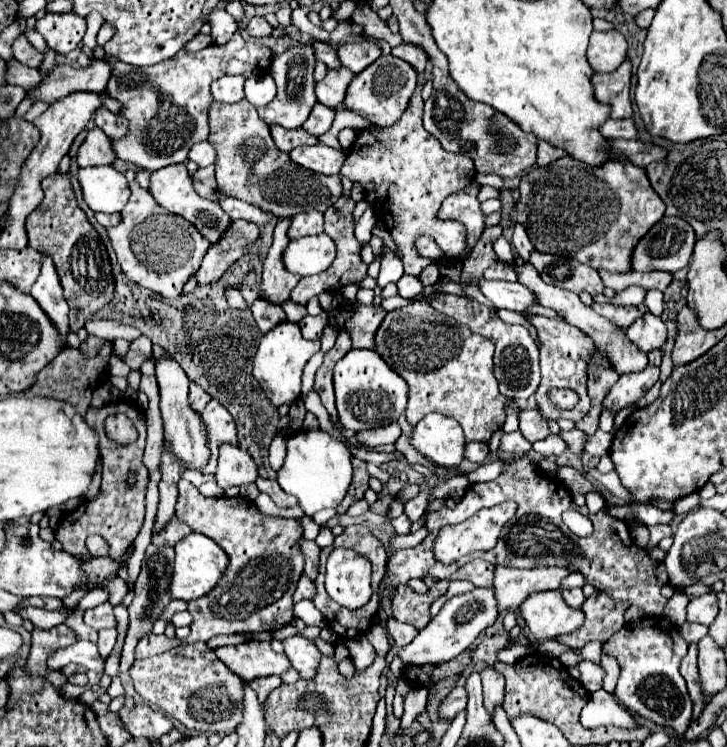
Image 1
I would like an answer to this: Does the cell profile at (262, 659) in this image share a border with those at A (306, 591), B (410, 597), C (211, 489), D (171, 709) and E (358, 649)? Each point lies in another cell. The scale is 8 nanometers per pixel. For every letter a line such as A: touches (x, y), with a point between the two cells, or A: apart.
A: apart
B: apart
C: apart
D: touches (228, 667)
E: apart

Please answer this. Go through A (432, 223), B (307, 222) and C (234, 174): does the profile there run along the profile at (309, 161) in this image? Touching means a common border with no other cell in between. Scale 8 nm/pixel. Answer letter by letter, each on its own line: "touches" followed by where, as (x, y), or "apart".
A: touches (342, 164)
B: apart
C: touches (308, 168)

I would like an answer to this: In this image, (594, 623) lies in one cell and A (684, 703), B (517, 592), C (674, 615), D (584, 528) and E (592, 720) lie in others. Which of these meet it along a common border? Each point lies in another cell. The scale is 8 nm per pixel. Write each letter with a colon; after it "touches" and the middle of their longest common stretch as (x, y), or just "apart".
A: touches (614, 633)
B: apart
C: apart
D: apart
E: apart

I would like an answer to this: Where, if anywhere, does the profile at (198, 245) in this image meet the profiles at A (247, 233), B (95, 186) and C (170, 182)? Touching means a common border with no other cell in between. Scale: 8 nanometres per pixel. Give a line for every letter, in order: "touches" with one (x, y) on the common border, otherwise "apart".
A: touches (201, 260)
B: touches (128, 197)
C: touches (179, 215)

